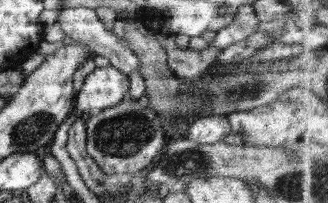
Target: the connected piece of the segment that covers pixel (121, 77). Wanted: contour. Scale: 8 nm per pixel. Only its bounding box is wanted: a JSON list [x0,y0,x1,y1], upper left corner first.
[74,65,128,116]

